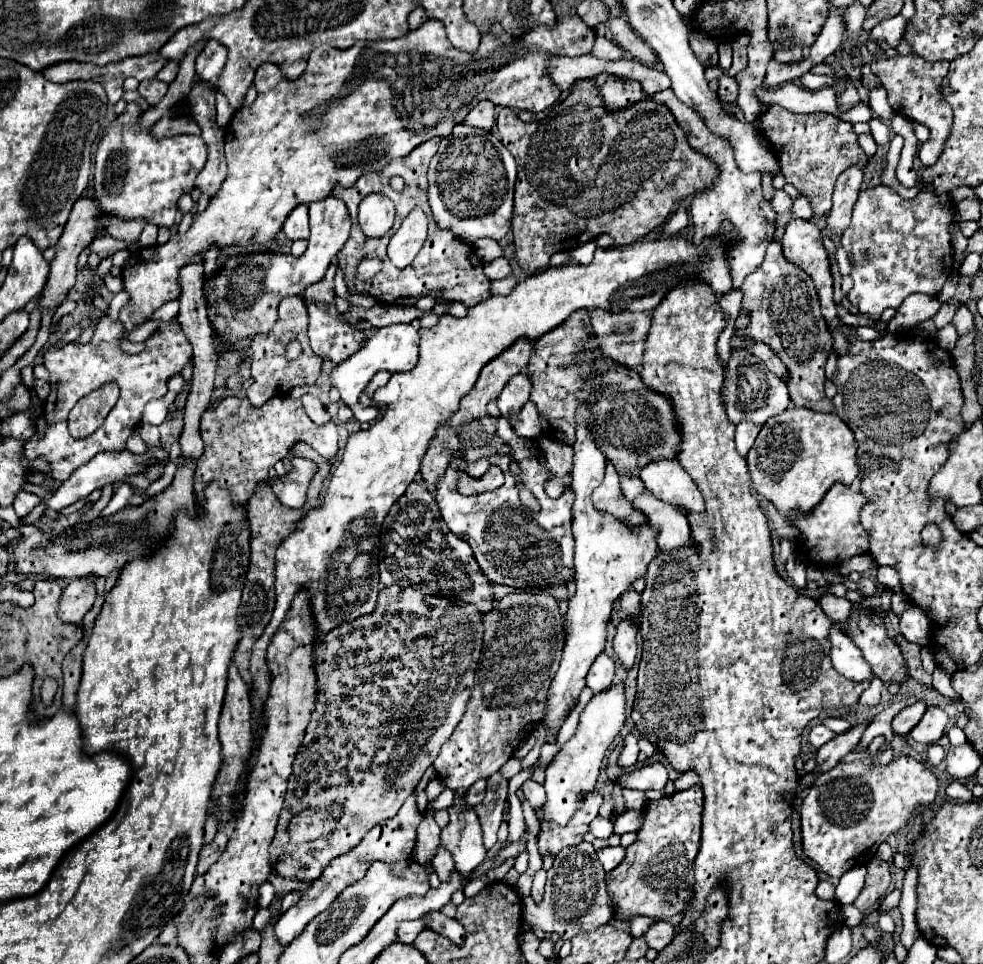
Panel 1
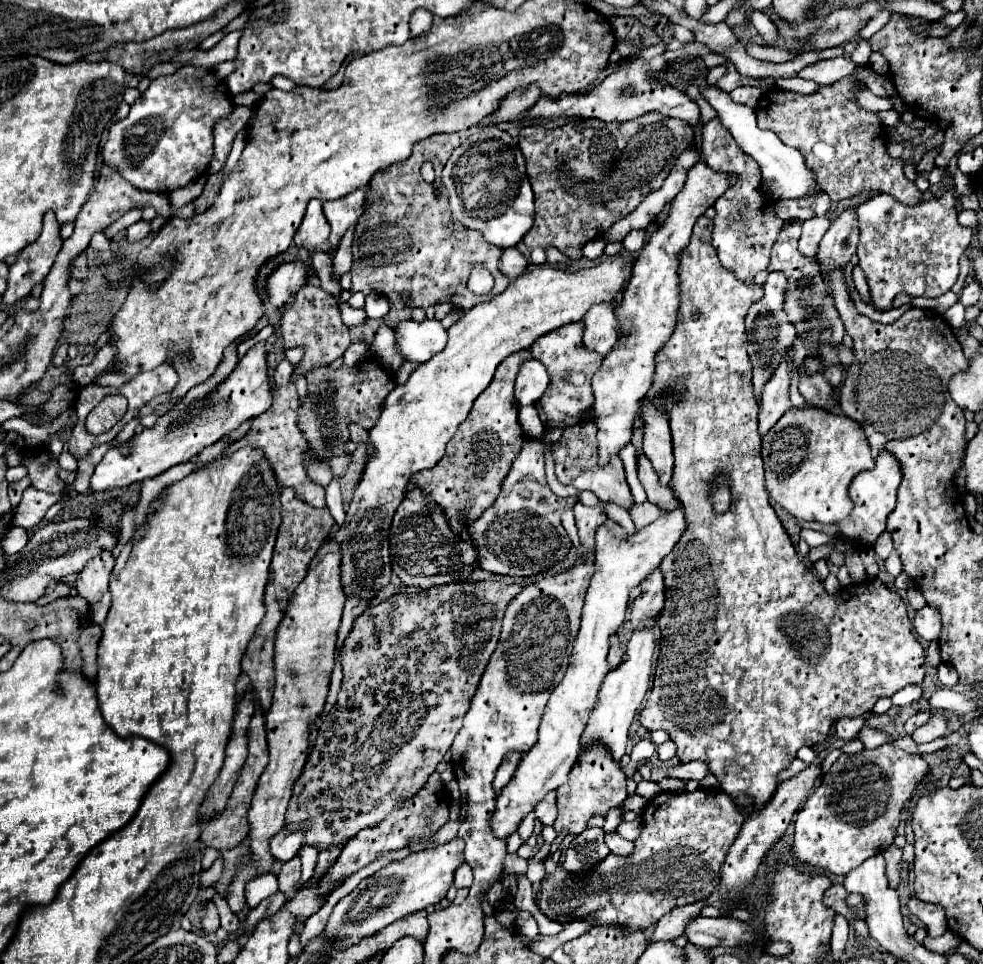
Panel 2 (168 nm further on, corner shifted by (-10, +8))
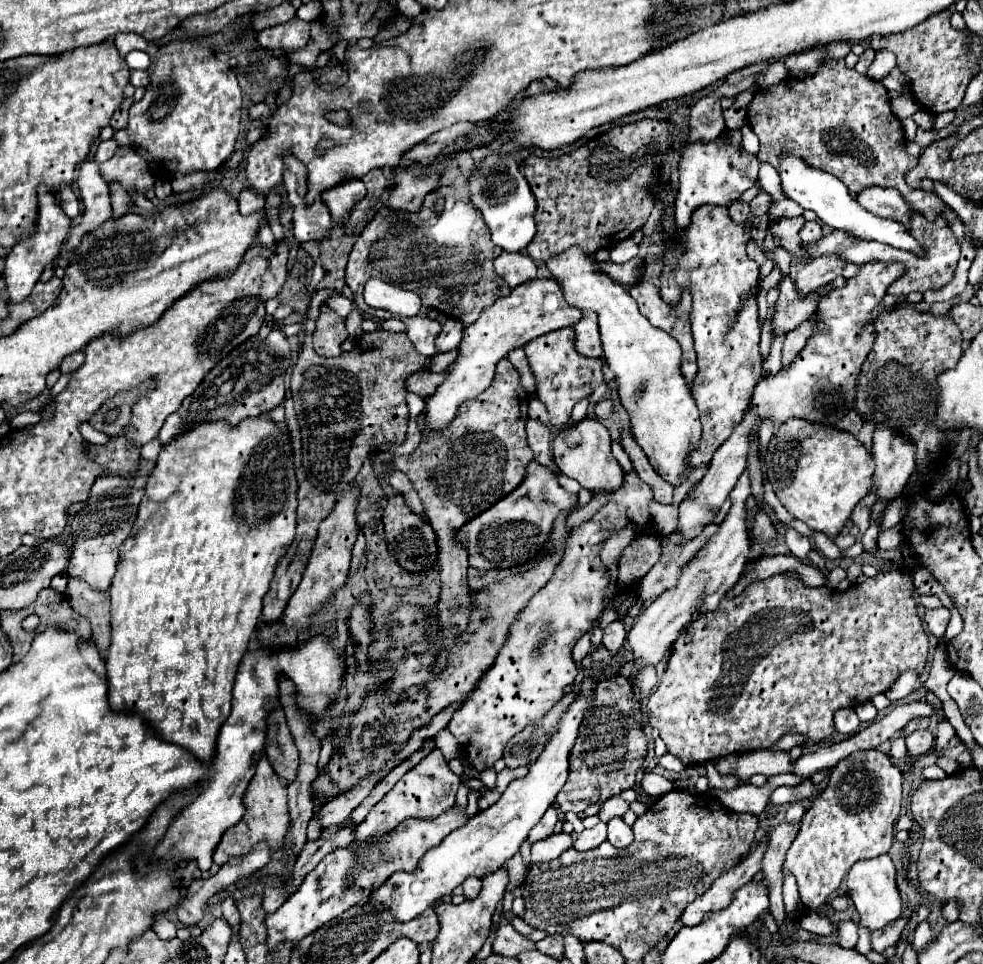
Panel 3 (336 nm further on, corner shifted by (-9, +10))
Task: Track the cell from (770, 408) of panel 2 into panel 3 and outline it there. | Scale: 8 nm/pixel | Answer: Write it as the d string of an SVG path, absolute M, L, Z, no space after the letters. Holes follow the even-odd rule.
M813 316L813 318L807 320L807 322L803 322L801 326L797 326L797 330L785 334L781 370L787 370L787 366L791 366L793 360L797 358L797 354L805 348L805 342L807 342L807 338L811 336L811 332L813 332L813 328L815 328L815 322L817 322L817 316Z

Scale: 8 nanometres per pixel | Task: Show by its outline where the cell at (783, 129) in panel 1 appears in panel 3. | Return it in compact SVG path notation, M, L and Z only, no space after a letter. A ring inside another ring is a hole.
M827 60L813 76L805 80L797 78L787 78L785 82L769 88L757 90L753 96L749 108L747 108L747 122L757 134L761 142L761 150L757 158L761 162L771 162L777 168L777 154L779 152L793 152L799 158L803 158L809 166L827 170L829 174L841 178L841 182L847 186L849 194L855 196L861 190L869 186L881 186L881 188L895 188L901 192L901 196L925 218L933 220L937 214L945 214L949 222L953 222L953 232L957 234L961 246L965 246L967 236L965 236L965 226L963 222L953 214L949 206L945 206L933 192L925 190L913 190L905 182L905 174L917 166L917 158L911 158L905 152L905 134L901 120L893 116L887 100L887 90L879 82L871 82L865 76L861 76L857 70L851 70L845 66L843 60Z

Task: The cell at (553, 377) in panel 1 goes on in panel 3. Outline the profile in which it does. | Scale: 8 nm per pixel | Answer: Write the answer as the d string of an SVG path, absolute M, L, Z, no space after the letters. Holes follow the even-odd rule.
M565 328L557 334L545 334L545 338L535 338L529 346L523 346L529 366L537 376L537 398L547 406L553 426L563 426L569 422L573 406L593 394L597 386L605 382L603 378L603 358L585 358L575 350L575 330Z

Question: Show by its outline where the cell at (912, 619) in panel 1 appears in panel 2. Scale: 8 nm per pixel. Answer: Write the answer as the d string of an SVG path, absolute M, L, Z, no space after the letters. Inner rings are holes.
M924 606L914 616L914 628L916 628L918 636L924 638L924 640L928 640L928 642L938 640L940 632L942 632L942 616L940 616L940 612L936 608Z

